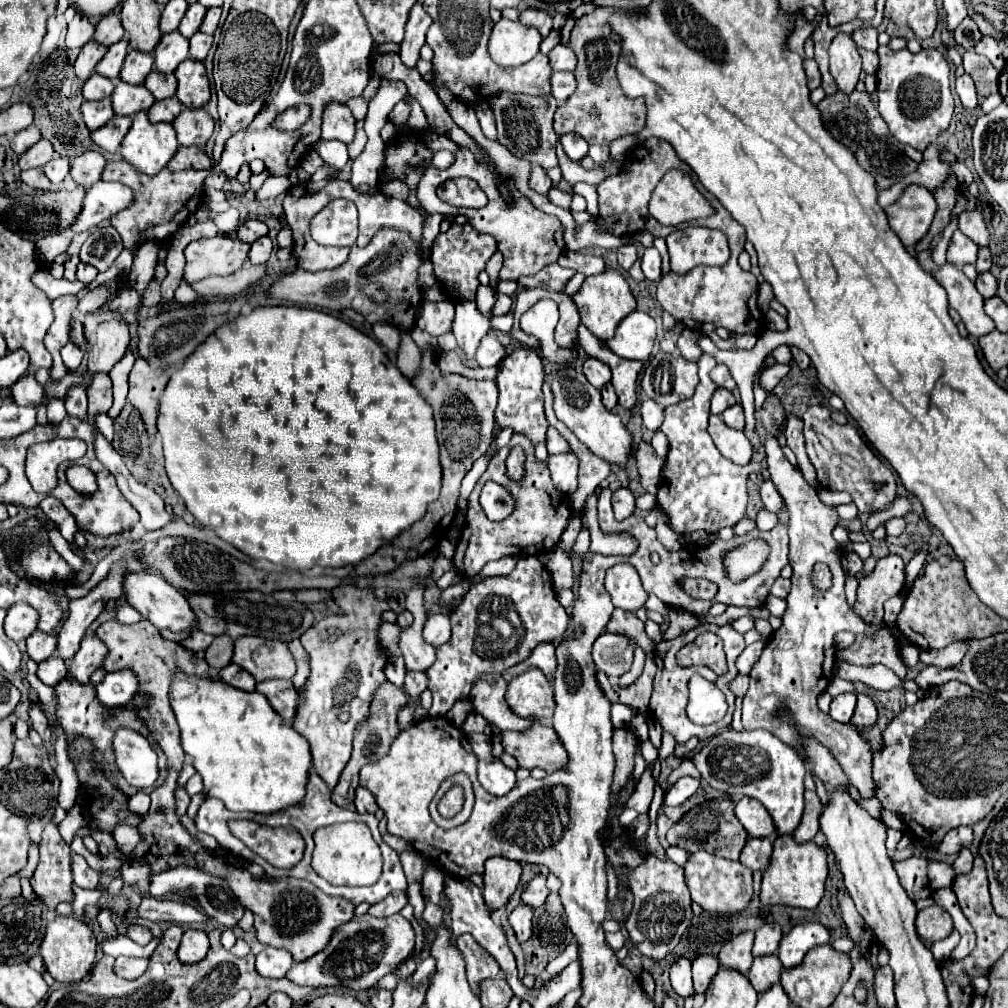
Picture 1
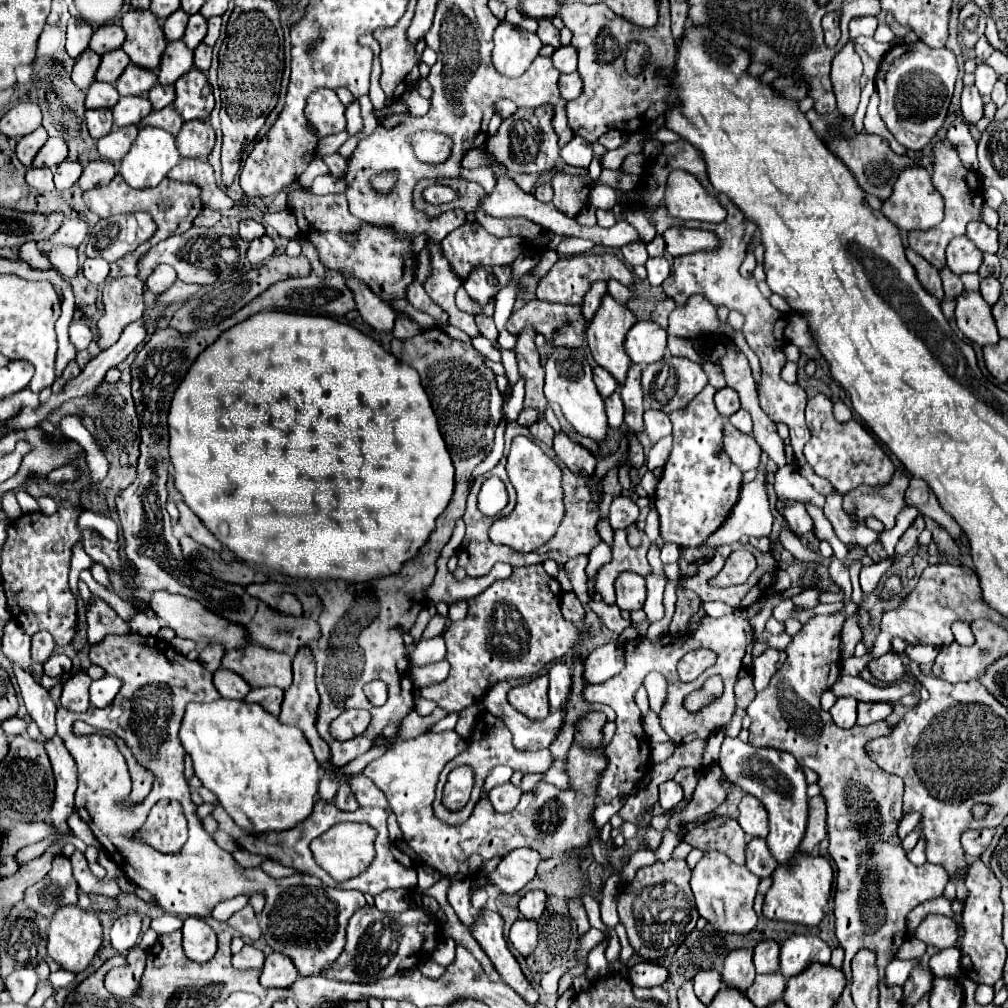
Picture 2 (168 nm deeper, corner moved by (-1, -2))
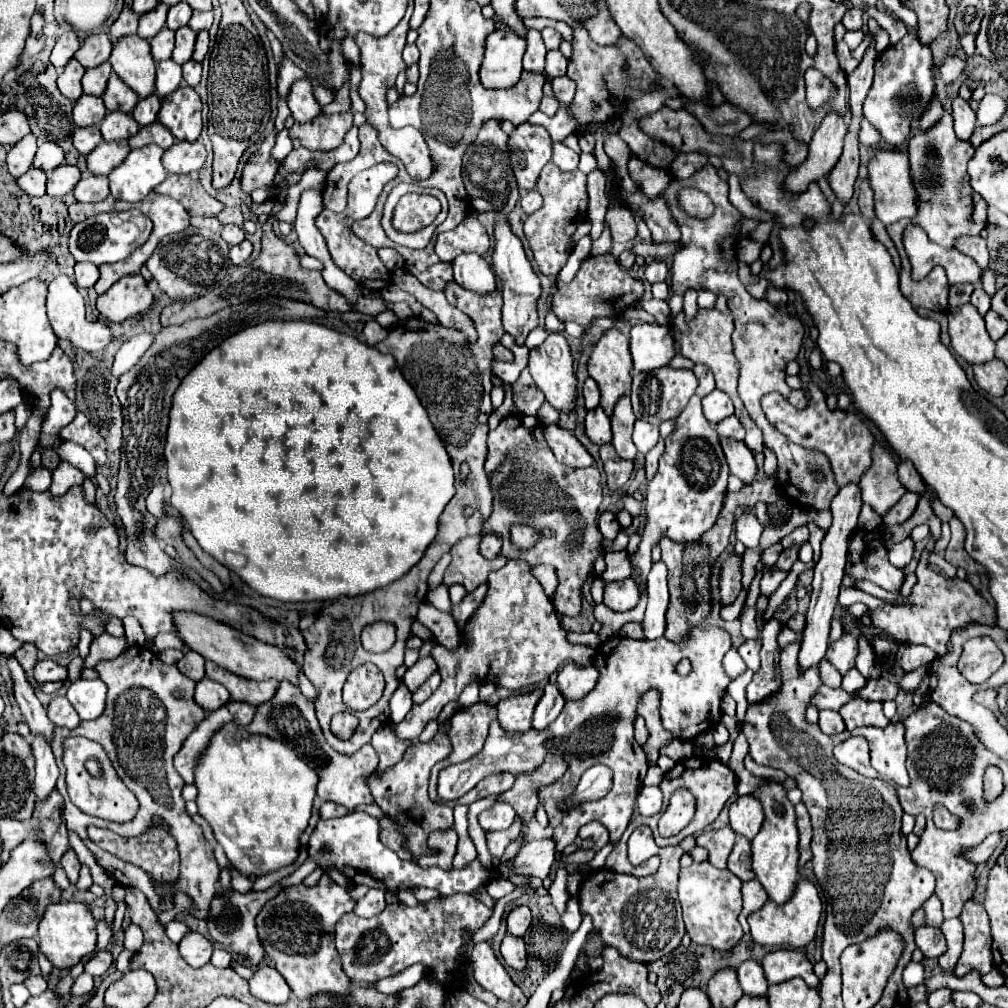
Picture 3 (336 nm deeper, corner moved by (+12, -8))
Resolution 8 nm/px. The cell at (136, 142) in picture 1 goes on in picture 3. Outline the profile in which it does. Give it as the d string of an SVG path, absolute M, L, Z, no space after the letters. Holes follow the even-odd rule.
M147 145L143 149L131 151L123 165L113 169L109 175L111 195L127 203L141 201L167 177L161 157L163 149L159 149L159 145Z

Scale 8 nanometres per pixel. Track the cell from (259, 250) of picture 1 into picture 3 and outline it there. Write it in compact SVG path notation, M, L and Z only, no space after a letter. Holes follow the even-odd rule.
M243 241L243 243L235 245L235 247L231 247L231 253L229 253L229 257L231 257L233 265L241 265L241 263L245 263L245 261L249 259L251 251L253 251L251 243L249 243L249 241Z

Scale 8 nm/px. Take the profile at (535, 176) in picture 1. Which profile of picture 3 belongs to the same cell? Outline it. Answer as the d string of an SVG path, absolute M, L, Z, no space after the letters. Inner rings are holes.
M535 189L523 193L523 197L521 197L521 207L523 207L525 213L535 213L537 209L541 209L541 205L543 205L543 197L541 197Z

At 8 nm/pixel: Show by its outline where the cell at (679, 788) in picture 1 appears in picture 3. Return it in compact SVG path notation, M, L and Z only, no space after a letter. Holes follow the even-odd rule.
M641 787L637 795L637 811L641 815L655 815L661 811L663 795L659 787Z

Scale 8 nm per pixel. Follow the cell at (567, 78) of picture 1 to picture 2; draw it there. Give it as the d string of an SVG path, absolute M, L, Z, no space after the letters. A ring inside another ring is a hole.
M578 73L560 75L558 87L560 87L560 95L562 95L562 99L572 101L572 99L576 99L576 97L580 95L580 91L582 91L582 79L580 79Z

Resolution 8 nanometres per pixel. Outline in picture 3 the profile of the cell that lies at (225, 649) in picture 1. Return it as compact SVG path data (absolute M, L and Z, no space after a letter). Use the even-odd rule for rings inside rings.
M187 651L177 663L177 669L193 681L201 681L205 677L205 659L195 651Z

